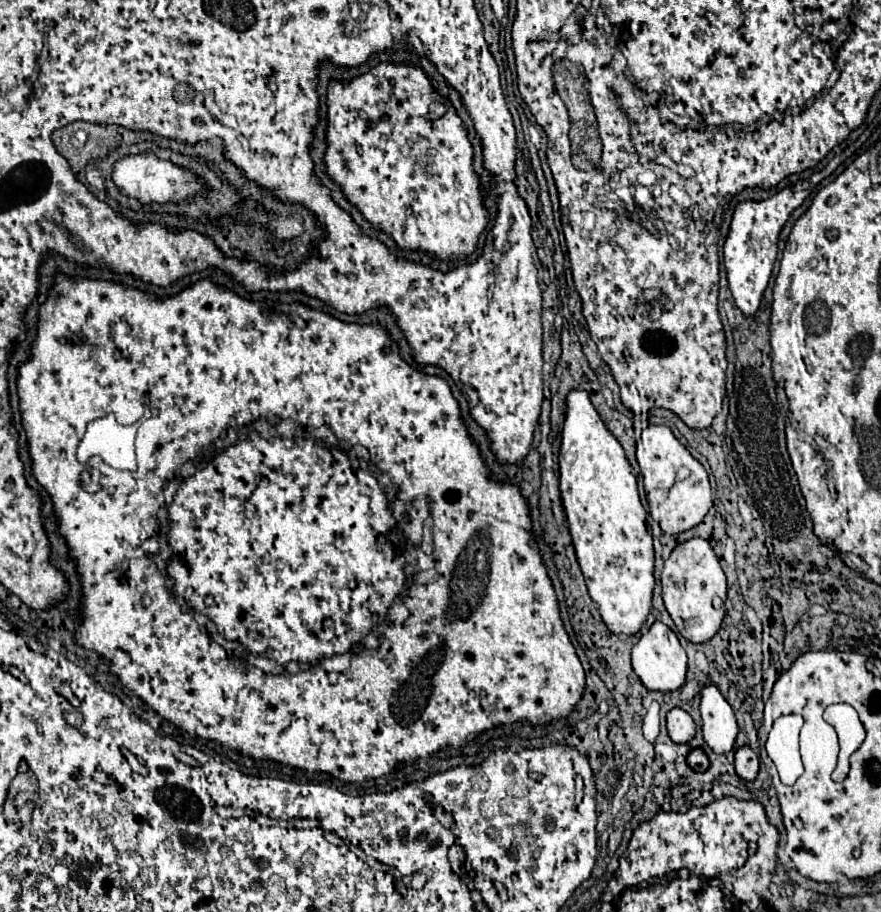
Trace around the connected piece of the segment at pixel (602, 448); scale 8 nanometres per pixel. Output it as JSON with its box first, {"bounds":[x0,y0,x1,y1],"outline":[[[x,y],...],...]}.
{"bounds":[558,390,654,636],"outline":[[[570,390],[566,396],[566,418],[562,426],[558,464],[560,464],[562,506],[566,512],[576,558],[588,586],[588,594],[598,604],[600,616],[612,634],[620,632],[628,636],[638,634],[652,610],[652,590],[654,590],[652,532],[646,526],[646,510],[640,502],[636,476],[624,454],[624,448],[600,420],[586,390]]]}

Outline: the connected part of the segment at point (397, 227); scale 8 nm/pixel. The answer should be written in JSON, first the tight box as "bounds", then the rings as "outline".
{"bounds":[326,64,488,260],"outline":[[[378,64],[368,74],[362,74],[354,78],[352,82],[330,82],[328,88],[328,150],[326,150],[326,170],[330,178],[342,186],[346,198],[368,218],[368,222],[382,232],[390,234],[400,248],[408,250],[424,250],[430,256],[442,258],[442,260],[454,260],[454,258],[466,258],[474,252],[478,244],[478,236],[488,224],[488,210],[482,206],[482,192],[478,176],[472,170],[472,144],[466,136],[466,130],[462,128],[462,120],[456,112],[446,112],[444,116],[430,120],[430,104],[440,102],[442,96],[432,90],[432,82],[424,74],[422,68],[414,68],[408,64]]]}

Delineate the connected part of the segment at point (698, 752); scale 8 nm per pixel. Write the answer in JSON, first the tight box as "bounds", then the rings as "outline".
{"bounds":[688,748,708,772],"outline":[[[694,748],[688,754],[688,766],[694,772],[706,772],[708,770],[708,756],[706,756],[706,752],[702,748]]]}

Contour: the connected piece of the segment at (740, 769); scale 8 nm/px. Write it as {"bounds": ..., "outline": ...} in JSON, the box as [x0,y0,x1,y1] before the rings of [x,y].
{"bounds":[734,746,760,782],"outline":[[[742,746],[742,748],[736,750],[734,768],[736,768],[736,774],[742,780],[752,782],[758,776],[758,764],[760,764],[760,758],[758,758],[756,752],[752,752],[750,746]]]}

